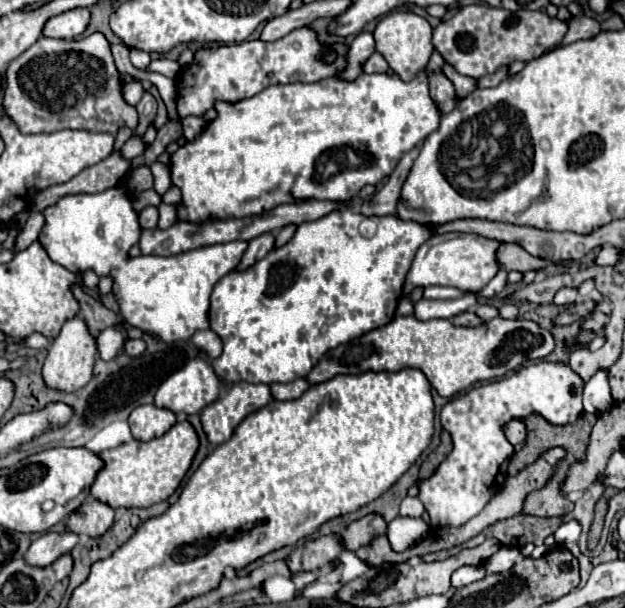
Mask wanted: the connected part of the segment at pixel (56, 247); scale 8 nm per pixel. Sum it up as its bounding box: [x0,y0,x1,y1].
[39,185,245,341]

